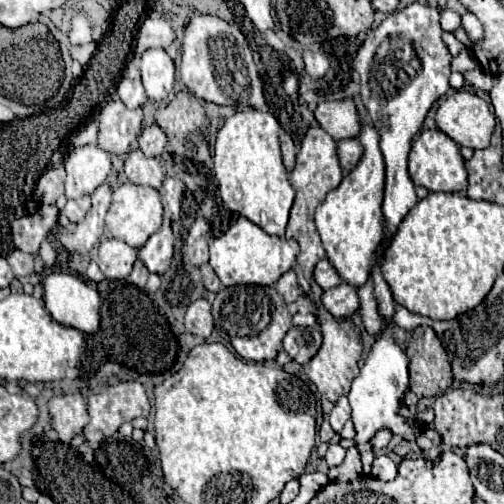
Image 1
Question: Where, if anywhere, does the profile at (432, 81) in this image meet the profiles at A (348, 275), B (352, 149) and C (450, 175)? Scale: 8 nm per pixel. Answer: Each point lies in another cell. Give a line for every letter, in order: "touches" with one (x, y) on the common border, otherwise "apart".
A: touches (385, 174)
B: apart
C: touches (407, 160)

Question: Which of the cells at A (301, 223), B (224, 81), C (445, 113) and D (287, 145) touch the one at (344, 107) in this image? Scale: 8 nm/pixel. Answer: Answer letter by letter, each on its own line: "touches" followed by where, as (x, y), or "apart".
A: touches (325, 131)
B: apart
C: apart
D: apart

